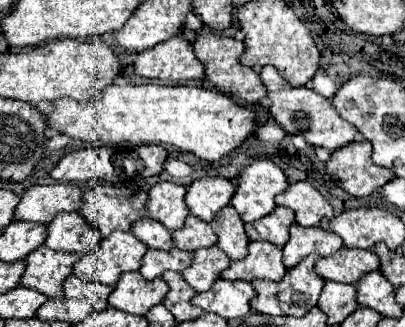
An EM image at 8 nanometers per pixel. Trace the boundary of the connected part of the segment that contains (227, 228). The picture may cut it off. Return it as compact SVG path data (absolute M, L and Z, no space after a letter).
M232 206L224 208L224 212L220 212L210 224L218 234L218 248L222 248L232 260L242 260L248 254L250 238L246 236L240 214Z

